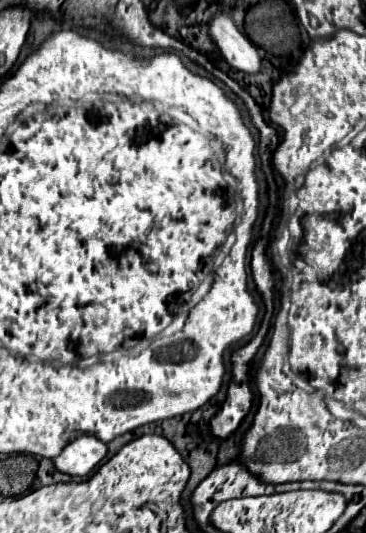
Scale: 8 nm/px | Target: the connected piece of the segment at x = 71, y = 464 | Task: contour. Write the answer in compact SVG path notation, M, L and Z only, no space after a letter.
M79 435L67 447L53 459L53 465L57 471L73 475L73 477L85 477L89 475L99 461L107 455L107 445L91 435Z

